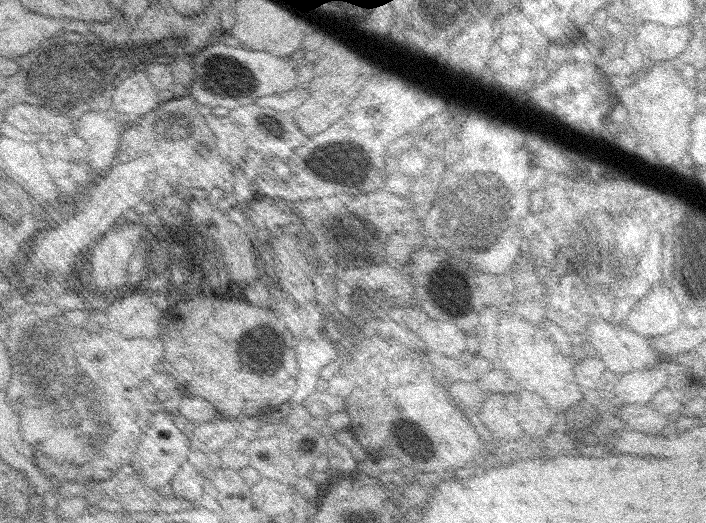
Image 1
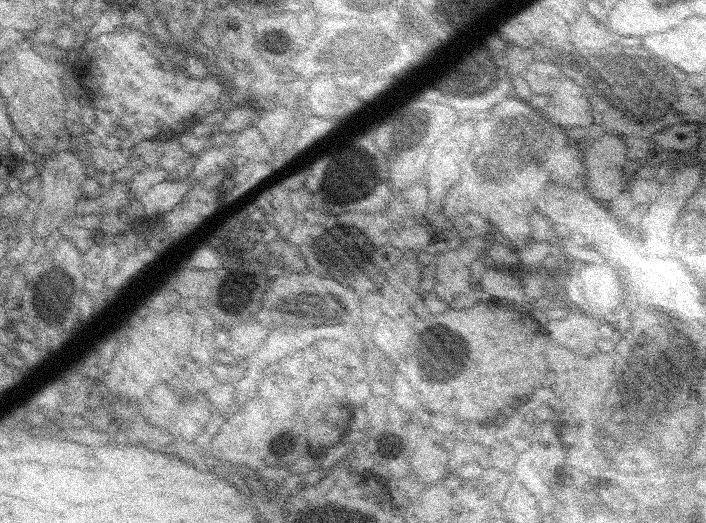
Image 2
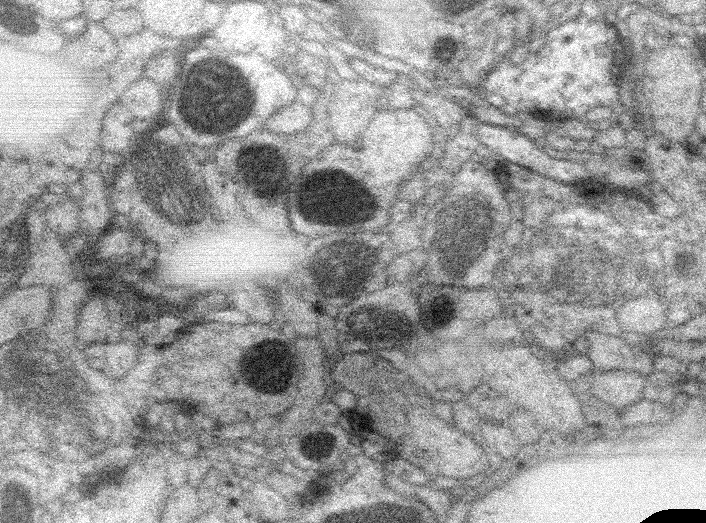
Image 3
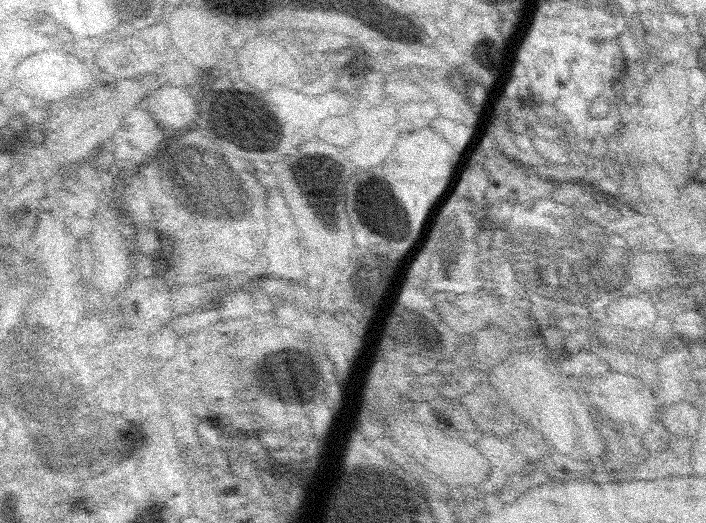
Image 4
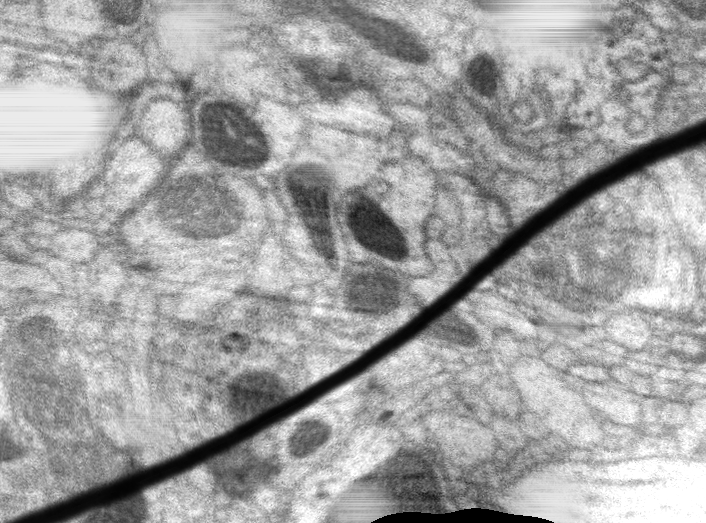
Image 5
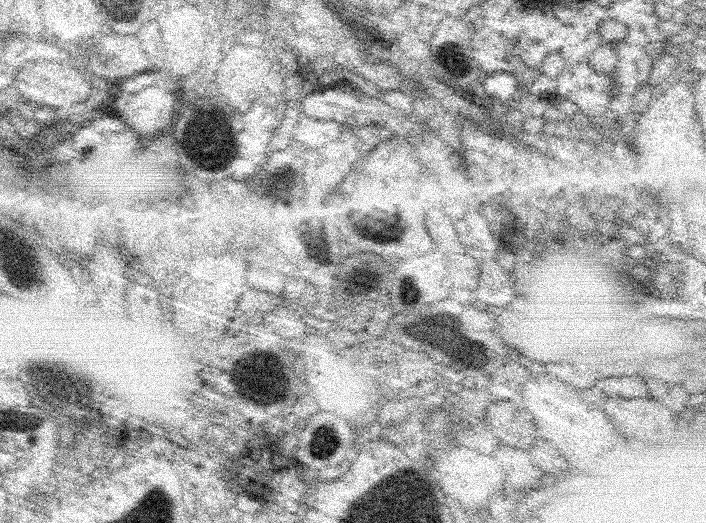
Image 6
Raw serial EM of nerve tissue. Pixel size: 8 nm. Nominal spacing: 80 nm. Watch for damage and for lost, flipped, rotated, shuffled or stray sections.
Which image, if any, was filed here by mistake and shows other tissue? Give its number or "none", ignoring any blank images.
none

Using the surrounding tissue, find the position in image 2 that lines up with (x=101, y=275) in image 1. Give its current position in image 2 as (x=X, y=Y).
(x=606, y=294)

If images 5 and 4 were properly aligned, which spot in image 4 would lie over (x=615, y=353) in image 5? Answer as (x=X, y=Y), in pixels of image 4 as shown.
(x=621, y=340)

